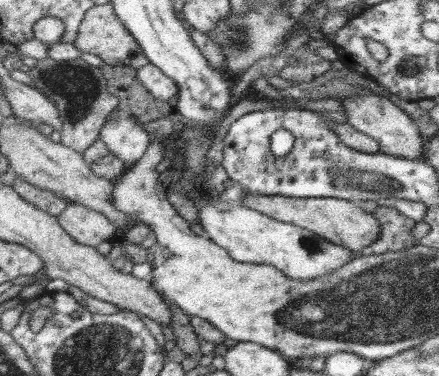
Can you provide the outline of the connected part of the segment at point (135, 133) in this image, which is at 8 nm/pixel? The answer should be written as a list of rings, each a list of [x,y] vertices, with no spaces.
[[[119,111],[117,114],[118,117],[106,121],[102,126],[98,139],[130,167],[143,157],[152,140],[135,117]]]

